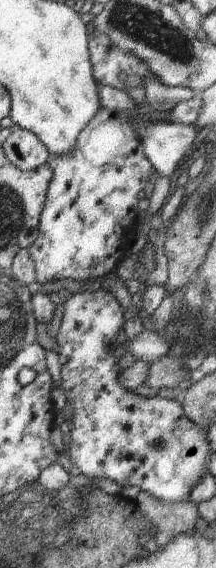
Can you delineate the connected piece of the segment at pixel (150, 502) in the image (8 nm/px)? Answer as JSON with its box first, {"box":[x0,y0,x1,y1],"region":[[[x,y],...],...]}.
{"box":[134,491,199,549],"region":[[[140,491],[134,506],[152,521],[157,533],[154,535],[158,549],[178,534],[191,534],[199,516],[197,505],[190,499],[181,502],[163,502],[147,491]]]}

